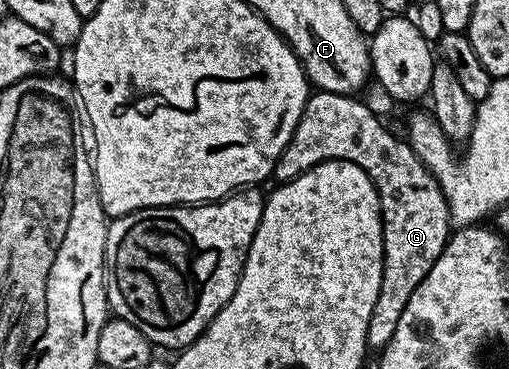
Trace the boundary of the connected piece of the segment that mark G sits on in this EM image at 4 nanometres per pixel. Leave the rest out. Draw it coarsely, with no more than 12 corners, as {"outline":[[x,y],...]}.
{"outline":[[314,91],[277,182],[355,162],[381,203],[380,350],[449,243],[439,182],[344,92]]}

